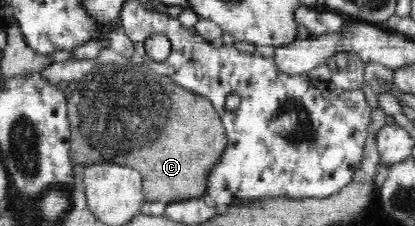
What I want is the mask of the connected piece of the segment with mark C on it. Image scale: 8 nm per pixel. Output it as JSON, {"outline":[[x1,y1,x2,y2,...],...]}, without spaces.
{"outline":[[108,64,95,68,77,81,76,88,67,96,67,109,73,163,86,166,96,160,106,160,112,164,140,168,140,172,144,172,143,186,146,186,143,194,146,201,150,202,168,204,204,196,208,192,208,176,227,148,226,128,211,100,186,90,168,77,154,73,145,64]]}

